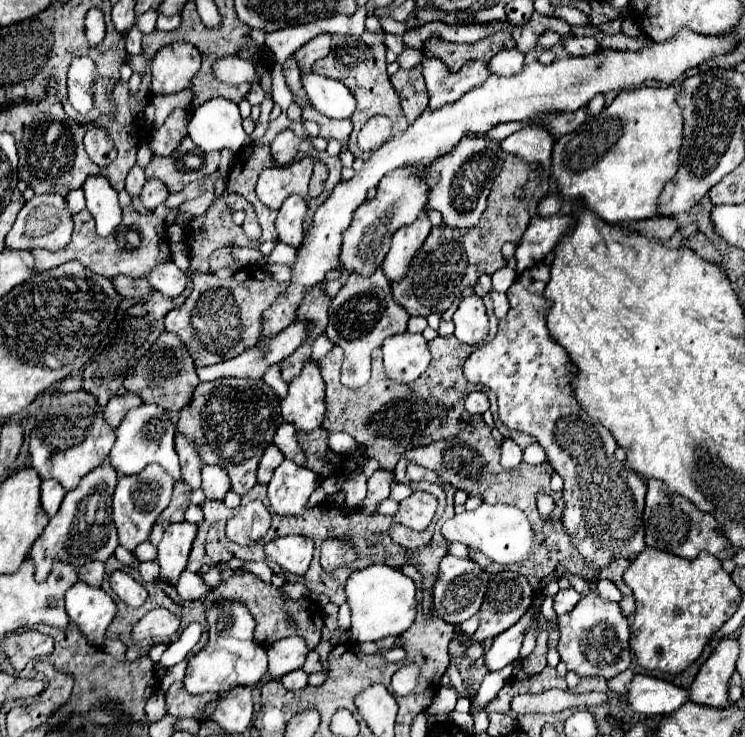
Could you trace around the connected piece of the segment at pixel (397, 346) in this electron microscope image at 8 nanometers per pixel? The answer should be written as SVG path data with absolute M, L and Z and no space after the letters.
M421 333L391 335L383 343L383 363L389 379L397 383L413 383L429 365L427 341Z

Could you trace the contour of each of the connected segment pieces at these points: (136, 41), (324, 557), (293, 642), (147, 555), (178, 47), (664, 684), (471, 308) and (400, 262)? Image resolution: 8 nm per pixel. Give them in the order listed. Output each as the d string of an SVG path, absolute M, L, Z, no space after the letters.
M134 24L133 28L125 35L126 51L130 56L143 52L142 37L143 34L138 30L136 24Z
M329 538L321 545L320 564L325 570L333 571L339 566L354 561L355 557L355 549L346 549L339 539Z
M293 635L293 637L285 637L277 643L273 643L267 649L267 655L269 655L269 675L273 679L279 679L285 673L301 669L305 665L309 647L303 637Z
M145 541L143 545L139 545L139 547L133 551L133 555L135 555L139 561L153 561L153 559L157 557L157 547L155 547L153 543Z
M171 43L155 53L151 67L151 95L173 95L191 85L201 67L201 53L191 43Z
M635 675L627 695L629 707L645 715L669 715L689 701L689 689L673 685L665 679Z
M477 295L463 297L453 315L453 323L455 323L455 337L461 343L481 345L481 341L487 339L489 331L489 321L481 297Z
M421 213L421 217L415 223L401 227L393 235L391 249L381 263L381 271L391 283L401 281L401 277L405 277L405 271L409 271L409 263L413 261L413 255L417 255L421 243L425 243L429 231L431 231L429 217L427 213Z

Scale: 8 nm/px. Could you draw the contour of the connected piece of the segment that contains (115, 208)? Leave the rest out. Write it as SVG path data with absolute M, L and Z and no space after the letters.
M89 175L83 183L87 211L97 223L97 235L107 237L121 223L121 207L117 201L117 191L111 187L105 175Z

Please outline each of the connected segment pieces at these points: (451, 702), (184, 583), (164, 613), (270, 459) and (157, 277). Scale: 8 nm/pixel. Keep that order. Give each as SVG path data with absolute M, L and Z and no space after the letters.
M441 687L429 705L429 715L447 715L455 709L455 703L459 699L459 693L455 687Z
M183 571L181 573L175 589L183 599L193 599L193 601L205 599L207 593L211 591L211 587L201 579L201 575L199 573L191 573L191 571Z
M155 609L149 611L135 627L133 627L133 639L135 643L149 639L149 637L171 637L179 627L179 619L169 613L167 609Z
M269 447L265 453L263 453L263 459L259 463L259 469L257 469L257 481L259 483L269 483L273 471L277 465L281 465L285 459L285 455L281 455L281 449L279 447Z
M165 261L147 275L147 281L155 291L167 297L179 297L187 285L187 275L173 261Z

